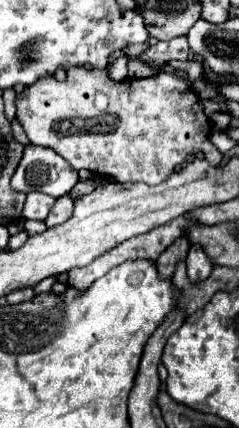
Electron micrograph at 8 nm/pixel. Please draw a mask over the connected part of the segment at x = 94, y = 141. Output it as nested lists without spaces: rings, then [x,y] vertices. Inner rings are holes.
[[[69,68],[67,78],[57,82],[53,76],[37,80],[35,84],[27,86],[21,94],[17,94],[17,120],[23,124],[27,138],[33,144],[45,144],[61,154],[75,170],[87,168],[99,176],[107,176],[119,184],[125,182],[145,182],[145,184],[159,184],[173,174],[177,164],[183,164],[191,154],[203,150],[207,162],[219,166],[223,154],[211,144],[211,124],[205,116],[195,116],[195,102],[185,108],[179,106],[181,94],[189,92],[189,82],[179,78],[177,74],[155,74],[151,78],[133,78],[115,82],[109,78],[105,70],[87,70],[87,68]],[[103,94],[107,98],[107,106],[99,108],[97,98]]]

